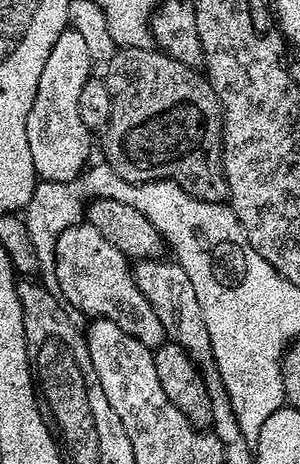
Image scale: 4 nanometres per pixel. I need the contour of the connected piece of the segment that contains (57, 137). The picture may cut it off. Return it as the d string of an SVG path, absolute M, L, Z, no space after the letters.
M66 29L54 41L50 57L46 57L46 66L42 68L42 77L38 77L38 93L34 93L34 105L26 117L26 141L30 141L30 157L34 157L34 169L43 181L68 183L79 179L89 166L88 154L92 151L92 139L89 129L82 125L78 114L78 97L82 94L82 85L93 74L94 62L87 53L85 40L80 33Z

